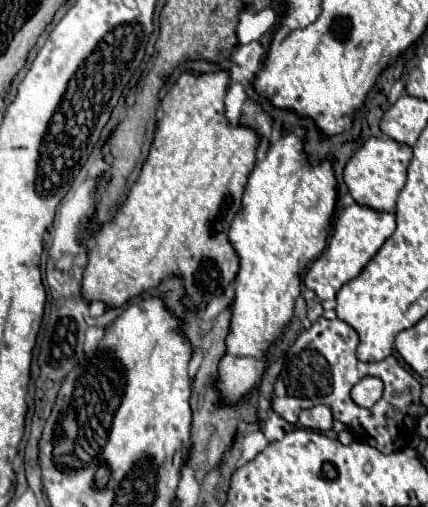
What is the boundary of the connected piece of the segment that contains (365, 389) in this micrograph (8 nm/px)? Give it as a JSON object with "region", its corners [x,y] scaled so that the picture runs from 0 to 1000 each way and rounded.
{"region":[[[850,744],[822,763],[822,787],[841,803],[864,805],[893,783],[897,759],[883,744]]]}

